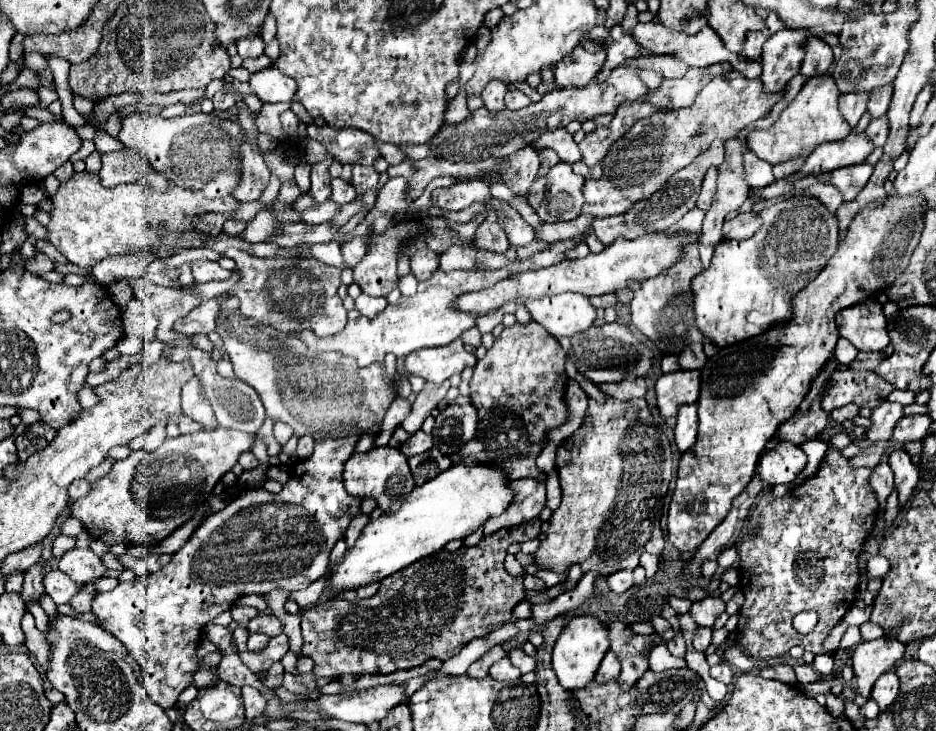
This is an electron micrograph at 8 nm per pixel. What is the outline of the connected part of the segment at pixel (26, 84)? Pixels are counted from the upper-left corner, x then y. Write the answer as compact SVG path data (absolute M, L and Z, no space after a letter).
M23 68L23 72L17 76L17 80L5 86L5 92L15 92L15 90L21 90L21 88L39 88L39 86L41 84L39 84L35 72L31 72L29 68Z

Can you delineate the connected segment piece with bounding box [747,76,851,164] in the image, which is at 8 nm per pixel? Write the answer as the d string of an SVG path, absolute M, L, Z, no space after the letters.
M831 76L809 78L803 84L801 92L795 96L795 100L783 110L781 118L771 128L753 130L747 134L749 150L769 164L781 164L791 158L807 158L813 152L813 148L817 148L823 142L843 140L851 132L851 126L841 116L837 100L839 90Z

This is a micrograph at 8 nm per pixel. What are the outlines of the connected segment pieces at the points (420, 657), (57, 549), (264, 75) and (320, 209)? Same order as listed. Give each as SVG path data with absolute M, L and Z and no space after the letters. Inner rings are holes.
M535 518L523 526L513 526L513 528L505 528L505 530L499 530L497 534L483 538L477 546L461 546L459 550L455 552L435 552L435 556L427 556L427 560L417 560L415 564L411 564L411 568L403 568L403 572L395 572L395 576L387 576L387 580L381 580L381 588L377 590L375 596L367 598L367 600L357 600L357 602L349 602L345 598L331 598L331 600L325 600L323 604L307 610L303 614L303 620L301 620L301 632L303 632L303 644L307 644L307 656L313 658L315 662L315 674L317 676L327 676L327 678L339 678L343 674L391 674L395 670L409 670L409 668L415 668L415 666L421 666L423 662L431 660L431 658L439 658L439 660L447 660L451 656L455 656L467 642L471 642L473 638L479 638L479 636L487 636L489 634L489 626L491 624L503 624L507 620L513 618L513 608L525 600L525 586L522 576L509 576L503 568L501 562L485 562L487 558L493 558L493 556L503 556L505 554L505 542L513 542L513 540L531 540L531 538L537 538L537 534L541 532L541 520Z
M59 534L55 540L53 540L53 546L51 546L51 552L53 552L53 560L61 558L67 550L71 550L75 546L77 538L75 536L65 536L65 534Z
M265 68L251 74L249 86L261 102L291 102L295 96L295 80L283 76L277 68Z
M325 200L323 204L315 204L305 212L301 212L301 218L307 224L321 224L321 222L329 222L337 212L339 212L339 204L335 204L333 200Z

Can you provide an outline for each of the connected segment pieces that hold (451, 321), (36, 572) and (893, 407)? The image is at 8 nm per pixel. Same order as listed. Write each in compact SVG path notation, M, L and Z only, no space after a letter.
M479 268L473 270L455 270L449 274L433 274L427 282L419 282L419 290L415 296L405 298L401 296L397 304L389 304L379 316L373 320L367 316L359 316L357 320L349 320L345 330L327 336L327 338L317 338L313 332L303 332L299 338L305 340L305 344L313 352L339 352L343 356L355 358L359 366L369 366L373 362L381 362L387 352L393 352L395 356L407 356L409 352L421 350L421 348L431 348L431 346L445 346L459 338L467 328L475 326L475 318L465 312L455 312L451 308L453 300L471 290L481 290L485 288L485 282L479 282Z
M39 562L31 568L27 568L25 572L25 584L23 584L23 590L21 590L21 596L25 602L29 600L39 600L39 596L43 594L43 572L45 572L45 566L49 562Z
M883 400L871 414L871 430L867 432L867 438L871 442L877 442L877 440L891 440L891 434L893 434L893 428L895 424L901 420L903 416L903 404L897 404L897 402L887 402Z

